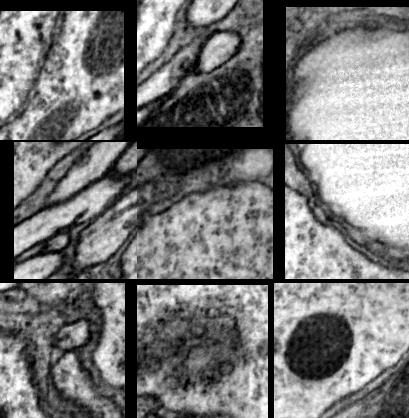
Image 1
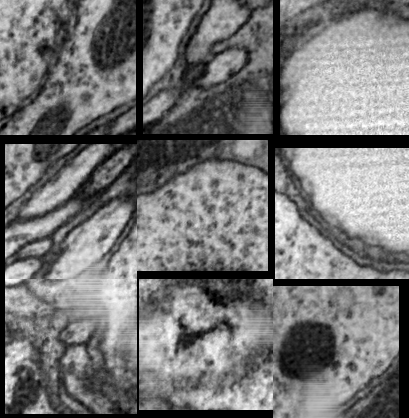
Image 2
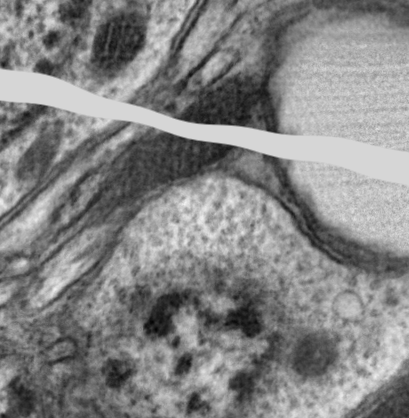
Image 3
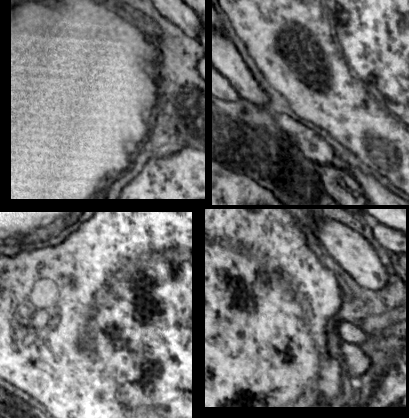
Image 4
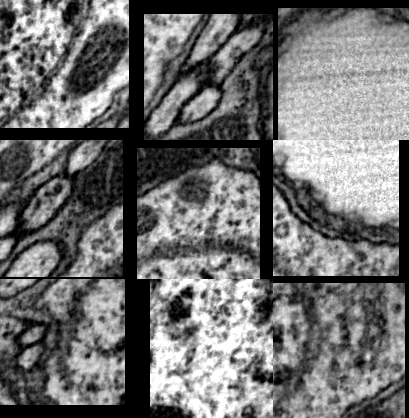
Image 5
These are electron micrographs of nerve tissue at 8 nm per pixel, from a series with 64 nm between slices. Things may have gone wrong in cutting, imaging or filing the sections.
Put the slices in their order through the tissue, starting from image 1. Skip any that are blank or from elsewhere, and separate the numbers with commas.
1, 2, 3, 4, 5

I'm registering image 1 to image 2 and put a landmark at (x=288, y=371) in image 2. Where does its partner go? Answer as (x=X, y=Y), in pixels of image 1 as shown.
(x=299, y=367)

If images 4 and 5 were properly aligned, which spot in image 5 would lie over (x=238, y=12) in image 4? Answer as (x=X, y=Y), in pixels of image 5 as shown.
(x=184, y=29)

